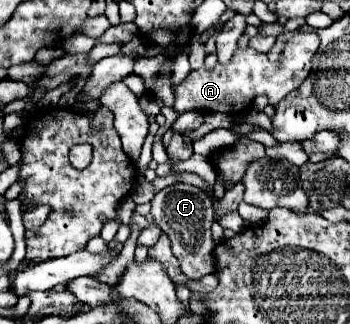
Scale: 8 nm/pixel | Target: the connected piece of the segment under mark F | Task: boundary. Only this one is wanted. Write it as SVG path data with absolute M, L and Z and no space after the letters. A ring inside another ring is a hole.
M177 182L169 188L159 190L151 200L151 216L159 224L159 228L169 236L173 254L179 260L181 270L187 278L199 280L215 270L215 262L213 262L215 242L211 236L213 204L211 198L201 188Z

